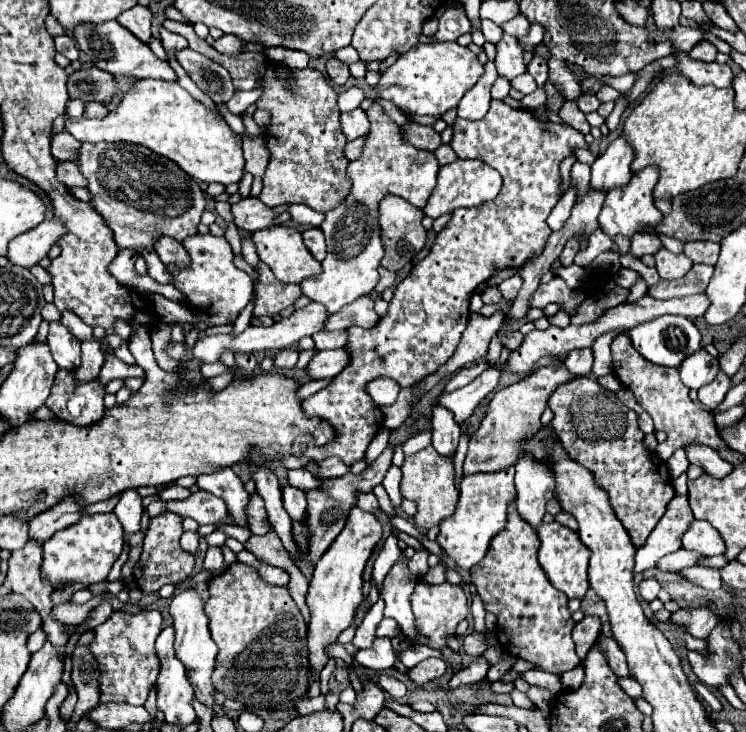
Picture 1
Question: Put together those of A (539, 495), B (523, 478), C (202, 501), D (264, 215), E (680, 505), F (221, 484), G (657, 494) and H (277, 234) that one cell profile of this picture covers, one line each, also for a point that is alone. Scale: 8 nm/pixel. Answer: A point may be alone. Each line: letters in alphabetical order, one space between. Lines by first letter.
A B
C
D
E
F
G
H

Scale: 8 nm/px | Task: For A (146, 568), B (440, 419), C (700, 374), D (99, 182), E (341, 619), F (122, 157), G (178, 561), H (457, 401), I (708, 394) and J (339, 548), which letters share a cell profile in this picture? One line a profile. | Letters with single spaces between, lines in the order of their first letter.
A G
B
C
D F
E J
H
I

